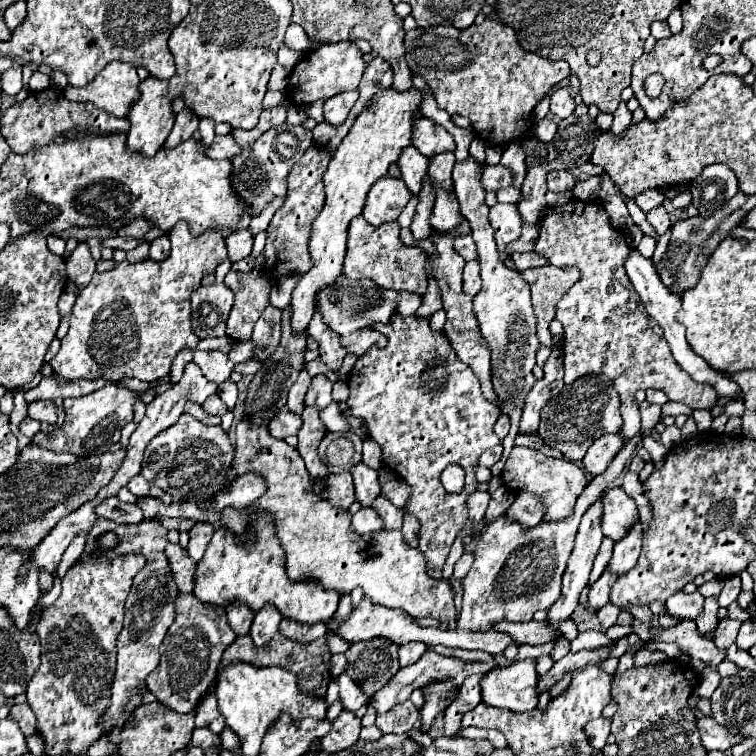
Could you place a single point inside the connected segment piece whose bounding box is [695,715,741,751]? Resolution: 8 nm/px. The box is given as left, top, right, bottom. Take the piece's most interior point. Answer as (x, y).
(712, 736)

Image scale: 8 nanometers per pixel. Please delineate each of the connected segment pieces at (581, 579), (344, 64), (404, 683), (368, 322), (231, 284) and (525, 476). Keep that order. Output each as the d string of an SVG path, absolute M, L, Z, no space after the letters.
M601 497L597 503L589 505L589 509L585 511L583 519L581 519L581 525L577 529L577 537L575 537L575 547L573 547L573 553L567 561L567 569L563 573L563 591L561 591L561 597L559 601L549 609L549 617L547 617L547 623L557 629L559 621L565 621L569 619L569 615L573 613L577 601L579 601L579 591L587 585L589 581L589 573L591 573L591 565L593 565L593 559L599 551L599 545L603 541L603 533L601 533Z
M351 41L327 43L315 51L309 51L301 59L301 63L291 71L289 85L285 91L289 101L297 107L305 107L305 105L311 105L319 99L327 99L337 93L357 89L361 75L363 75L363 69L365 69L365 61L361 57L363 57L363 53Z
M427 649L417 663L399 669L399 673L393 675L393 679L391 679L383 689L379 689L379 691L371 697L369 707L373 707L373 709L377 711L377 715L383 715L383 713L387 713L393 705L407 701L413 689L421 689L421 687L423 687L427 681L431 681L431 679L447 679L447 677L451 677L451 679L455 679L457 685L461 685L461 683L465 681L465 677L475 675L475 673L487 673L487 671L491 671L491 667L485 665L485 663L469 663L469 661L463 661L463 659L457 659L457 657L443 657L443 655L437 655L435 651Z
M339 275L337 281L329 287L325 287L317 295L317 309L321 311L325 323L339 335L349 335L357 329L371 327L373 323L385 323L393 321L393 315L397 315L397 291L395 289L381 289L373 285L369 279L357 279L351 281L345 275Z
M257 269L249 273L229 271L225 285L235 295L235 303L227 319L227 335L231 339L247 341L251 337L253 325L261 317L261 309L265 309L269 303L271 281Z
M513 447L513 451L509 453L509 457L505 461L501 481L515 495L533 493L533 495L541 497L543 507L545 507L543 521L557 521L557 519L565 519L573 513L575 499L581 495L581 491L587 485L587 475L577 463L571 463L567 459L551 459L551 457L545 457L543 453L527 449L527 447Z

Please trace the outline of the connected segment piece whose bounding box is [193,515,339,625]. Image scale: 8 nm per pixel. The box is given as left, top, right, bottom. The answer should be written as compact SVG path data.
M265 515L253 517L257 531L255 543L235 537L227 529L217 529L207 545L203 559L195 569L193 595L213 607L225 609L227 605L247 603L251 611L259 611L263 605L275 605L285 619L293 619L301 625L327 623L335 615L339 605L339 593L323 589L317 581L289 581L285 575L285 553L275 537L271 519Z

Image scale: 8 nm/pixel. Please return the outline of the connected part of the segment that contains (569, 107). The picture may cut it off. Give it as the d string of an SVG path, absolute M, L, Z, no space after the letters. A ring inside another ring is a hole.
M563 87L563 89L559 89L559 91L555 91L555 93L551 95L551 107L549 107L549 111L551 111L557 119L569 117L569 115L573 113L573 109L575 109L575 101L573 101L573 97L569 95L569 89L567 89L567 87Z

